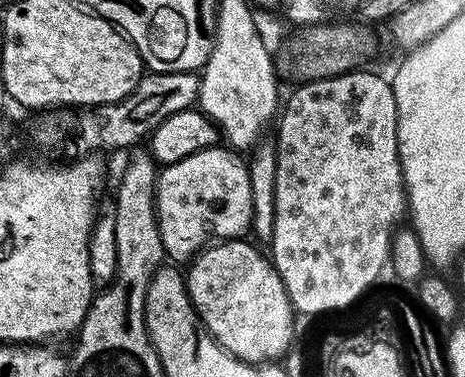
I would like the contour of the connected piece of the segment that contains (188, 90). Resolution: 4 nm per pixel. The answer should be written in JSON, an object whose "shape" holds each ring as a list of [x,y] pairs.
{"shape":[[[179,71],[175,73],[148,72],[144,74],[139,85],[119,102],[107,103],[101,107],[94,108],[91,122],[83,127],[84,137],[96,141],[103,147],[109,149],[123,149],[129,147],[149,134],[153,128],[165,120],[171,113],[188,111],[198,102],[199,79],[192,71]]]}

